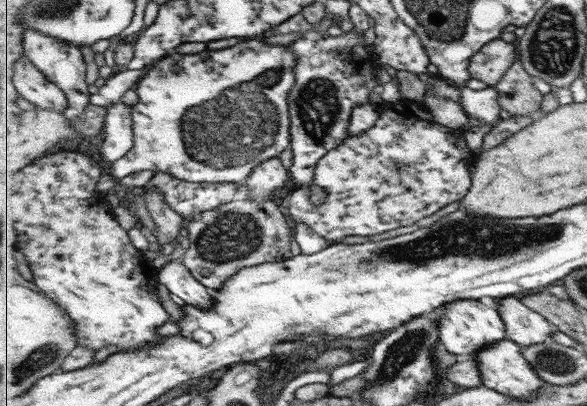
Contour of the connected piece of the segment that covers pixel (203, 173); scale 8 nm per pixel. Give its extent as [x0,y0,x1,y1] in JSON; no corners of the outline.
[111,36,298,183]

